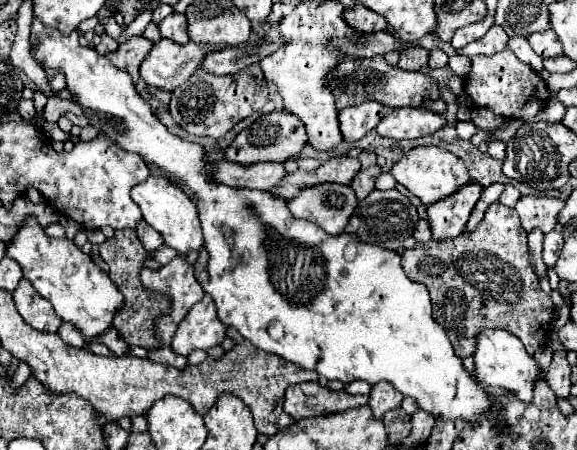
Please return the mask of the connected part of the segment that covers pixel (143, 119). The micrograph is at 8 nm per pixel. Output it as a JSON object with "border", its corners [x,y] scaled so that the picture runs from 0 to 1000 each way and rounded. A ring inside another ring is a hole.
{"border":[[[61,42],[54,60],[54,96],[68,100],[68,109],[57,113],[57,131],[64,140],[71,140],[78,153],[95,149],[113,158],[116,198],[127,202],[133,229],[144,238],[144,256],[161,282],[168,282],[168,291],[182,296],[206,327],[217,327],[217,336],[241,340],[255,362],[269,362],[272,371],[289,380],[310,411],[328,416],[341,433],[338,456],[345,464],[355,553],[366,567],[366,624],[352,633],[352,647],[369,660],[380,709],[393,727],[407,727],[438,767],[466,784],[487,789],[490,798],[515,807],[525,820],[546,820],[567,842],[588,842],[594,851],[626,842],[640,856],[674,847],[702,882],[723,887],[726,904],[750,927],[771,936],[802,931],[816,949],[827,949],[834,927],[844,922],[854,949],[868,958],[879,953],[879,940],[865,931],[865,913],[858,913],[861,896],[837,864],[837,856],[830,856],[823,833],[806,824],[802,802],[799,793],[789,793],[771,736],[750,713],[740,638],[709,624],[709,616],[695,598],[695,571],[685,558],[626,540],[619,522],[591,518],[577,527],[539,491],[508,487],[497,451],[473,438],[466,424],[400,420],[390,411],[373,411],[352,384],[352,376],[362,371],[352,349],[352,331],[293,296],[289,282],[265,256],[251,220],[244,220],[244,211],[234,202],[227,167],[196,149],[185,127],[172,122],[165,109],[144,104],[133,69],[123,78],[106,78],[95,64],[75,60],[71,47]],[[497,593],[501,642],[490,624],[499,604]],[[470,713],[484,713],[490,722],[487,753],[473,753],[463,740]]]}

